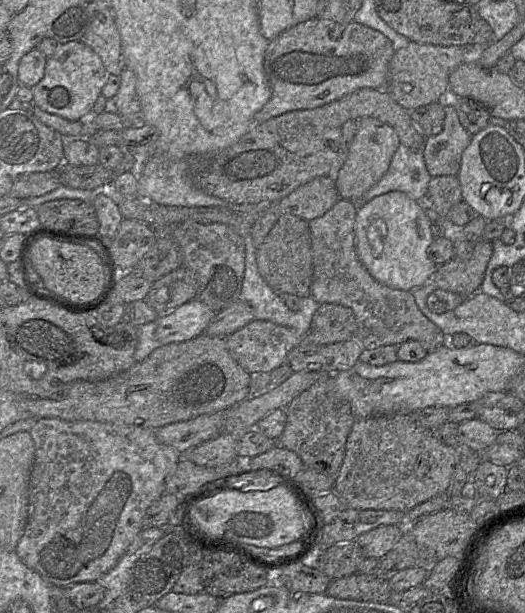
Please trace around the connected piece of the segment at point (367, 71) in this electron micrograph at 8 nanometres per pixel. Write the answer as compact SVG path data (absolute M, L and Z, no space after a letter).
M312 18L298 23L267 44L263 68L272 95L254 115L254 123L289 111L320 107L362 88L386 89L394 53L385 35L354 21L337 23Z

